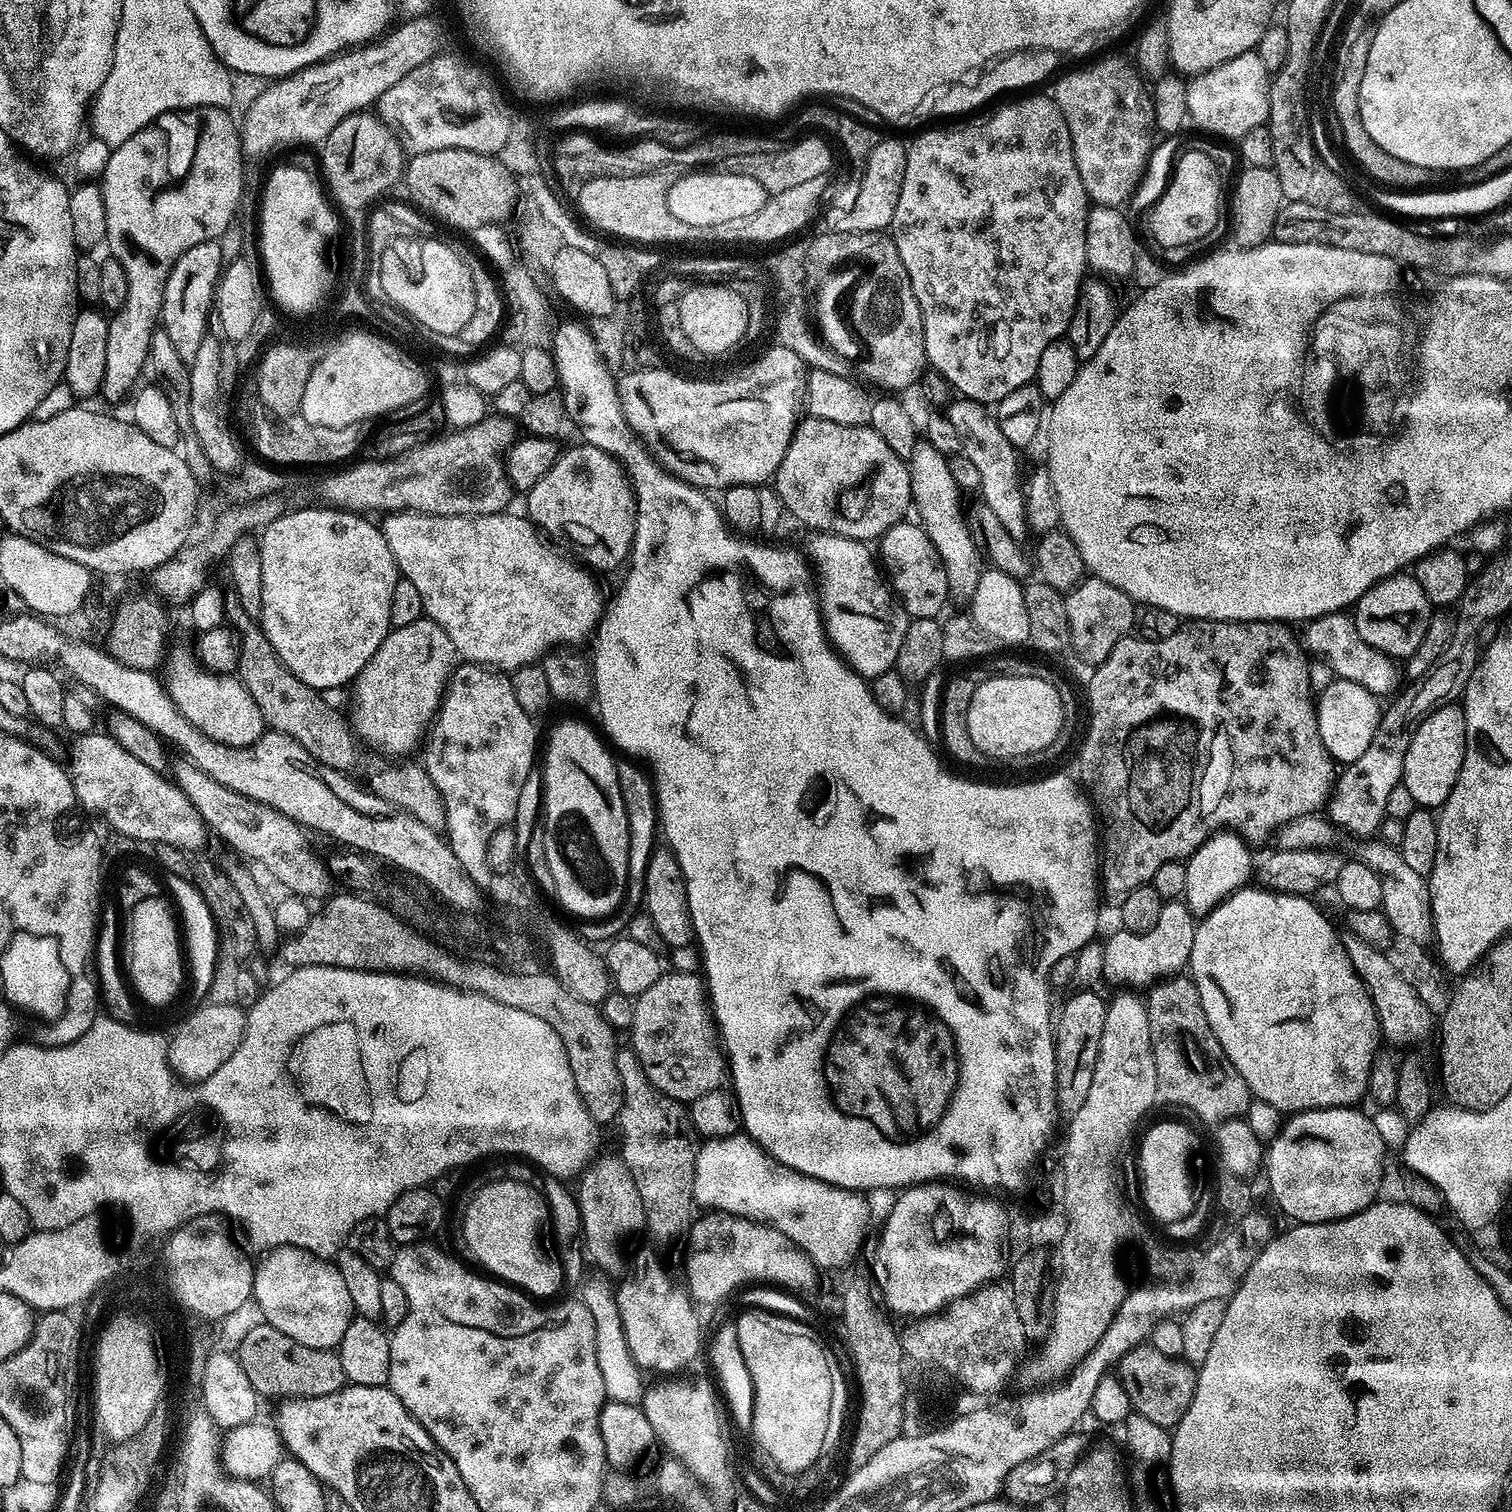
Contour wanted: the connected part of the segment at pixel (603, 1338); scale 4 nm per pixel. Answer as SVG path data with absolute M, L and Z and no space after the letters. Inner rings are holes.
M592 1280L583 1285L582 1302L594 1318L594 1338L598 1350L598 1370L602 1370L602 1382L606 1386L606 1397L609 1401L617 1400L623 1404L639 1405L644 1398L646 1381L642 1369L636 1364L627 1348L626 1334L623 1332L622 1319L619 1318L618 1306L613 1289L604 1280Z

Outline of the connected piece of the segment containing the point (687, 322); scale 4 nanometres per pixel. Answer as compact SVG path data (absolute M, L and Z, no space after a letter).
M693 283L692 287L685 290L679 303L682 329L705 357L712 358L730 351L748 332L749 301L744 300L742 294L736 293L727 283Z

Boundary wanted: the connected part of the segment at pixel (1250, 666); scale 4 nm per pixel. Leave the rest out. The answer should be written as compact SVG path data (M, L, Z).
M1188 620L1181 623L1180 629L1170 634L1170 638L1143 640L1135 634L1123 636L1108 657L1095 665L1093 678L1086 685L1092 721L1088 724L1088 737L1080 748L1079 783L1086 789L1102 821L1102 900L1105 905L1112 904L1113 909L1120 909L1122 902L1126 902L1126 897L1138 890L1138 886L1157 879L1155 876L1160 868L1166 867L1171 860L1187 861L1204 840L1224 827L1235 830L1245 841L1253 842L1262 839L1267 828L1275 829L1299 815L1319 813L1327 805L1338 768L1318 734L1316 705L1308 686L1309 661L1297 637L1295 640L1288 628L1287 623L1274 620Z

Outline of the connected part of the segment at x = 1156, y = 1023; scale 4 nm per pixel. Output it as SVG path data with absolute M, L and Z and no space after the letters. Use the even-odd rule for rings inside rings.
M1169 974L1155 981L1147 992L1150 1042L1154 1050L1156 1086L1159 1095L1163 1099L1165 1096L1172 1104L1181 1104L1182 1107L1189 1108L1198 1119L1205 1120L1209 1126L1215 1126L1221 1120L1243 1117L1254 1097L1246 1086L1242 1074L1234 1070L1234 1062L1226 1058L1226 1050L1222 1050L1222 1042L1214 1038L1214 1030L1210 1030L1210 1022L1206 1022L1206 1010L1202 1010L1202 998L1198 998L1198 990L1191 975Z

